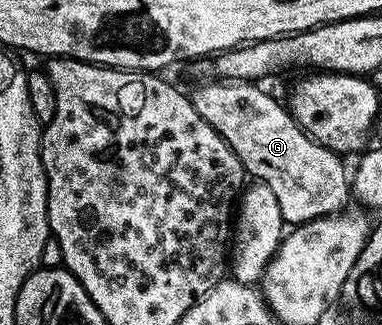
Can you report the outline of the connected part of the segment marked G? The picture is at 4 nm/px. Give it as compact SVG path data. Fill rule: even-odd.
M208 80L190 97L198 116L226 140L226 144L238 156L245 171L252 174L257 183L263 184L274 192L274 200L278 200L278 208L282 212L285 223L299 224L315 218L326 218L330 214L341 213L350 202L350 174L344 171L345 159L341 155L327 150L318 144L292 119L291 113L283 101L271 98L259 85L250 82L225 82Z

